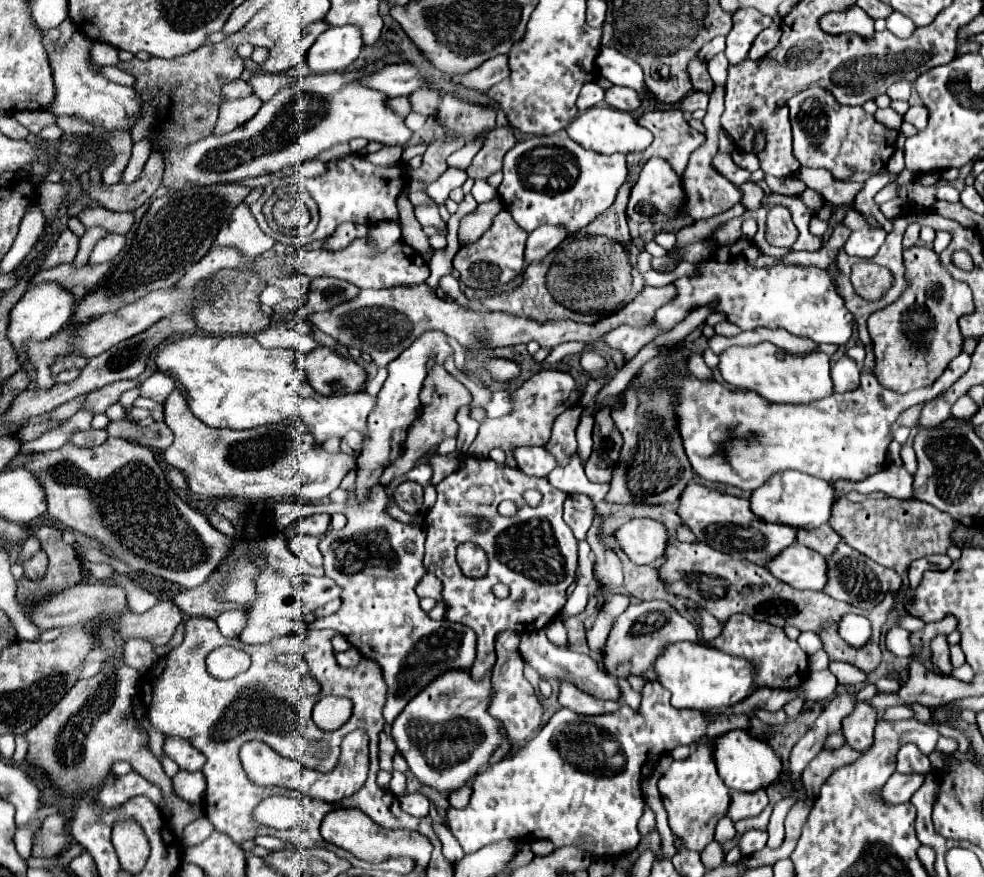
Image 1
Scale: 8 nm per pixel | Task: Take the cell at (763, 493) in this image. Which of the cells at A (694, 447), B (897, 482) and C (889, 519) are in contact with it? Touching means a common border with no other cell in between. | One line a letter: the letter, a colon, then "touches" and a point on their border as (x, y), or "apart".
A: touches (791, 469)
B: touches (832, 488)
C: touches (830, 509)

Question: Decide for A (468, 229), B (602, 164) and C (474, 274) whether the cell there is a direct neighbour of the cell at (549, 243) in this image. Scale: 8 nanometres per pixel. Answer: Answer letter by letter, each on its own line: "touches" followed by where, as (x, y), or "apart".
A: apart
B: touches (551, 226)
C: touches (524, 249)

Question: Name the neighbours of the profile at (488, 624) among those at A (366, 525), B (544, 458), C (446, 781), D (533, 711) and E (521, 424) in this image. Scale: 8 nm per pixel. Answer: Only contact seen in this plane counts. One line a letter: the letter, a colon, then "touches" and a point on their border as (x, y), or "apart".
A: touches (473, 631)
B: touches (530, 475)
C: touches (480, 677)
D: touches (494, 643)
E: touches (476, 456)

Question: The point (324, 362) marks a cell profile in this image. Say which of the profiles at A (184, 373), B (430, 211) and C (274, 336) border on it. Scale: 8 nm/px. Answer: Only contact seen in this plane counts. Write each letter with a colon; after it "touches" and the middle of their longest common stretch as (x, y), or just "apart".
A: touches (313, 387)
B: apart
C: touches (310, 351)

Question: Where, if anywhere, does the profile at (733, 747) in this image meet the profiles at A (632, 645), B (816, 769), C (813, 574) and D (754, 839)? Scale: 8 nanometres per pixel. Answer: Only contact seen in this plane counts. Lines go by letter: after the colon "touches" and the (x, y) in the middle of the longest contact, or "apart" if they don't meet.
A: apart
B: apart
C: apart
D: apart

